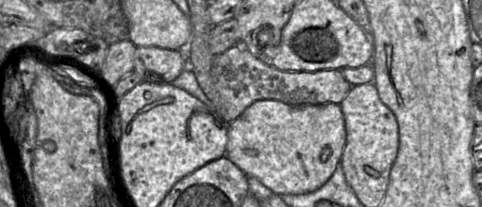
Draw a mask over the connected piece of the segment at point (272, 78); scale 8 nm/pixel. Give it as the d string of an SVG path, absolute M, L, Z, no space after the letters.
M236 43L225 52L215 55L211 66L211 77L219 94L219 117L227 124L258 100L278 100L289 105L340 104L352 86L341 69L282 71L265 64L241 44Z

